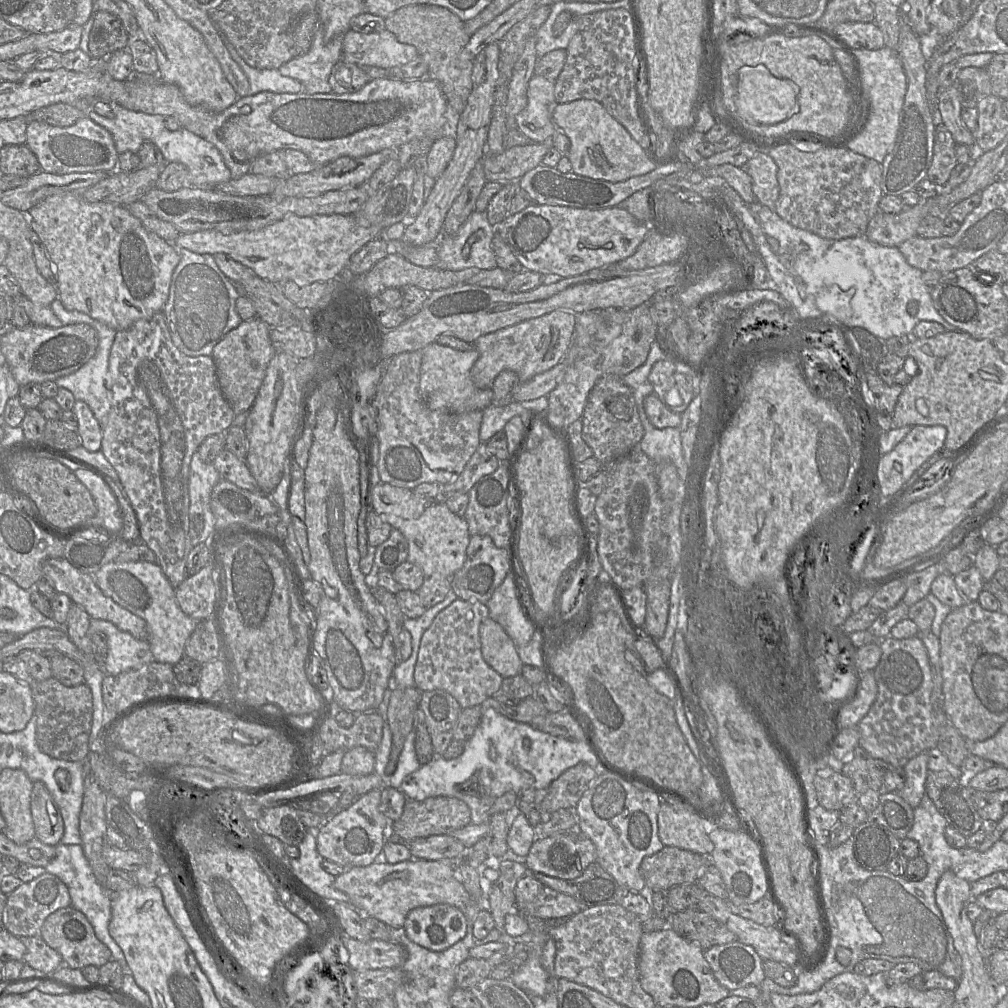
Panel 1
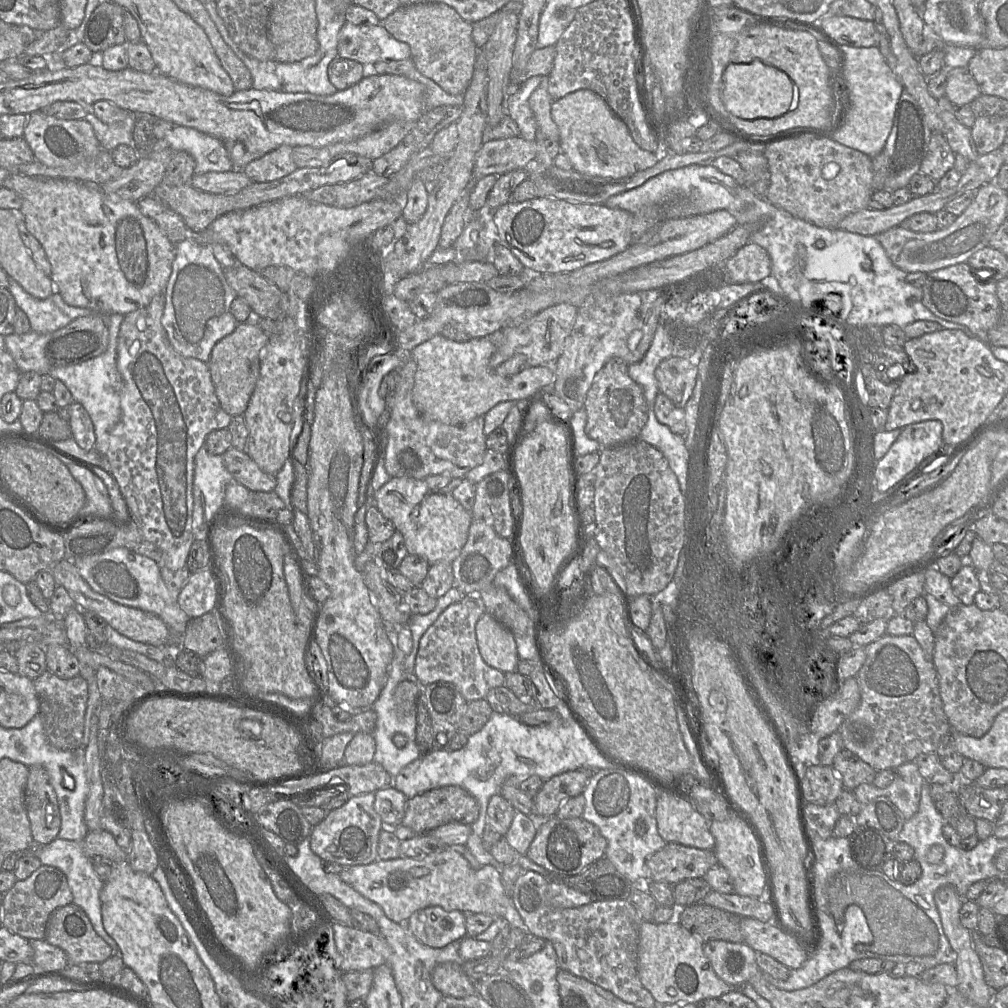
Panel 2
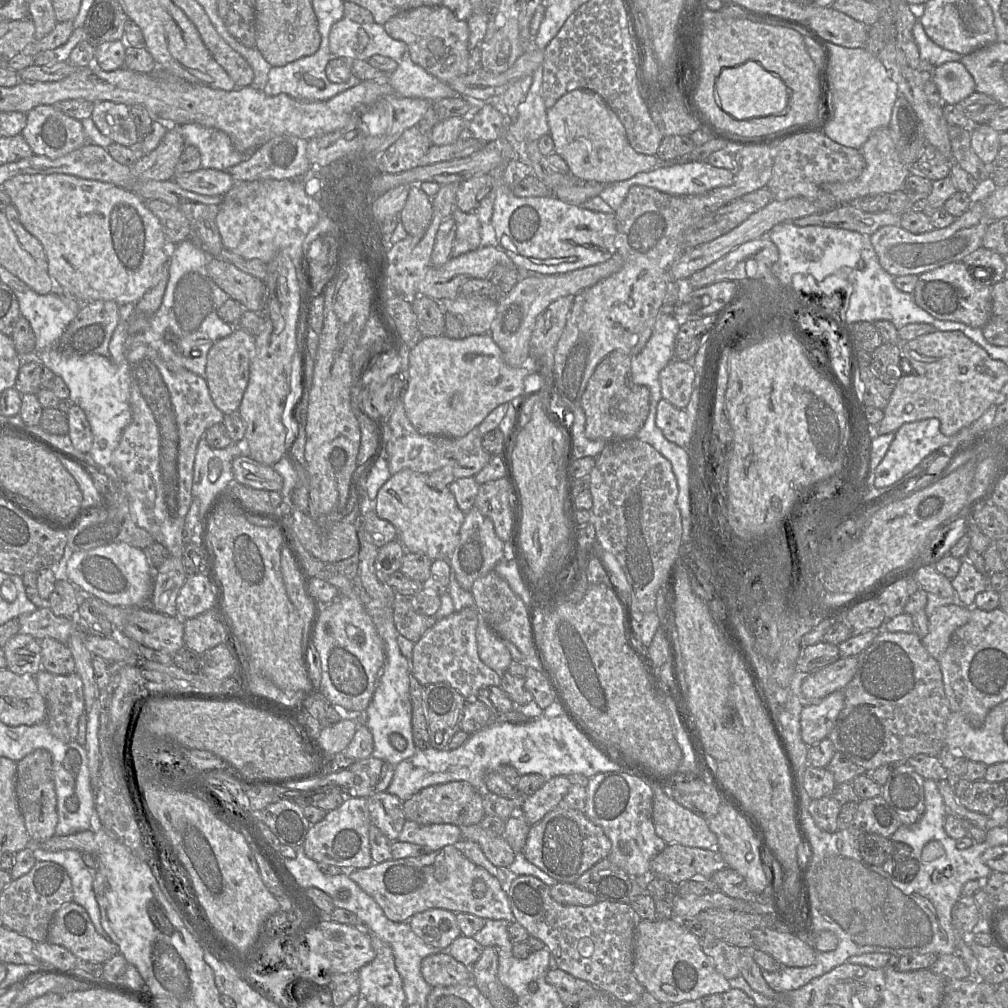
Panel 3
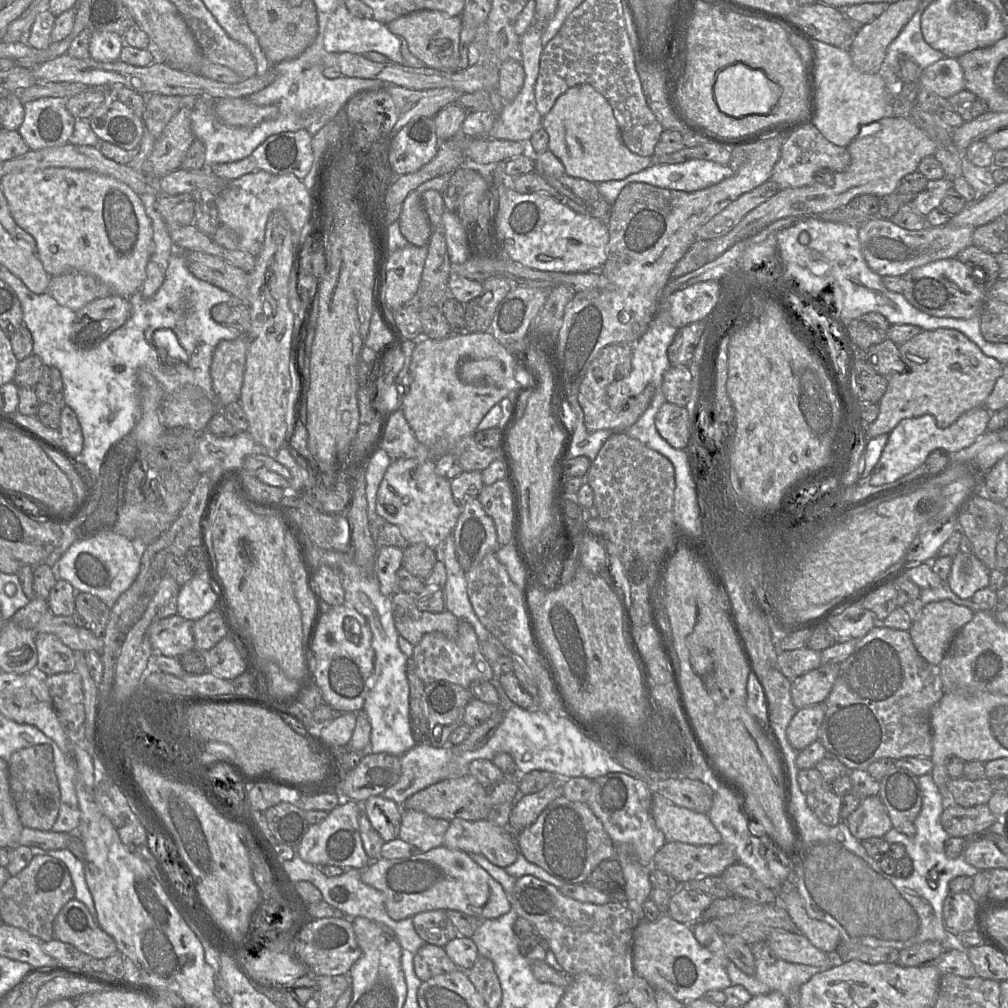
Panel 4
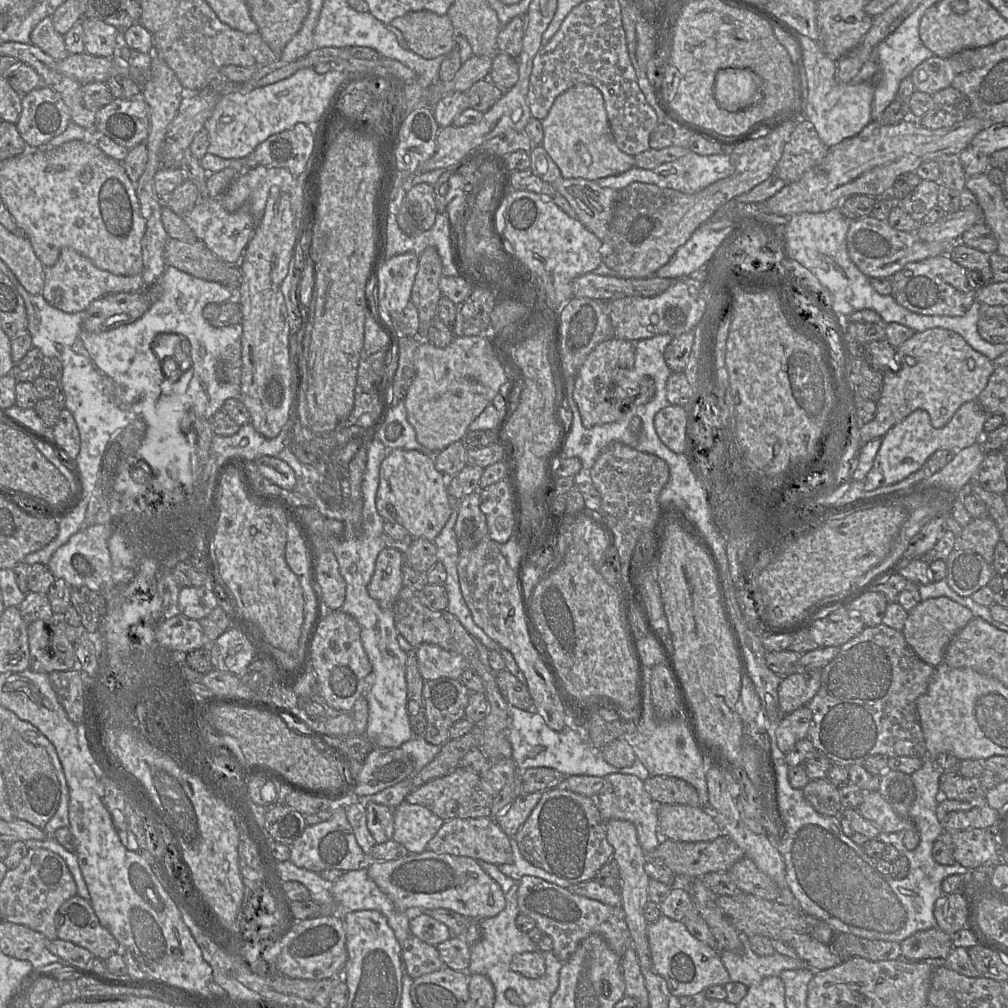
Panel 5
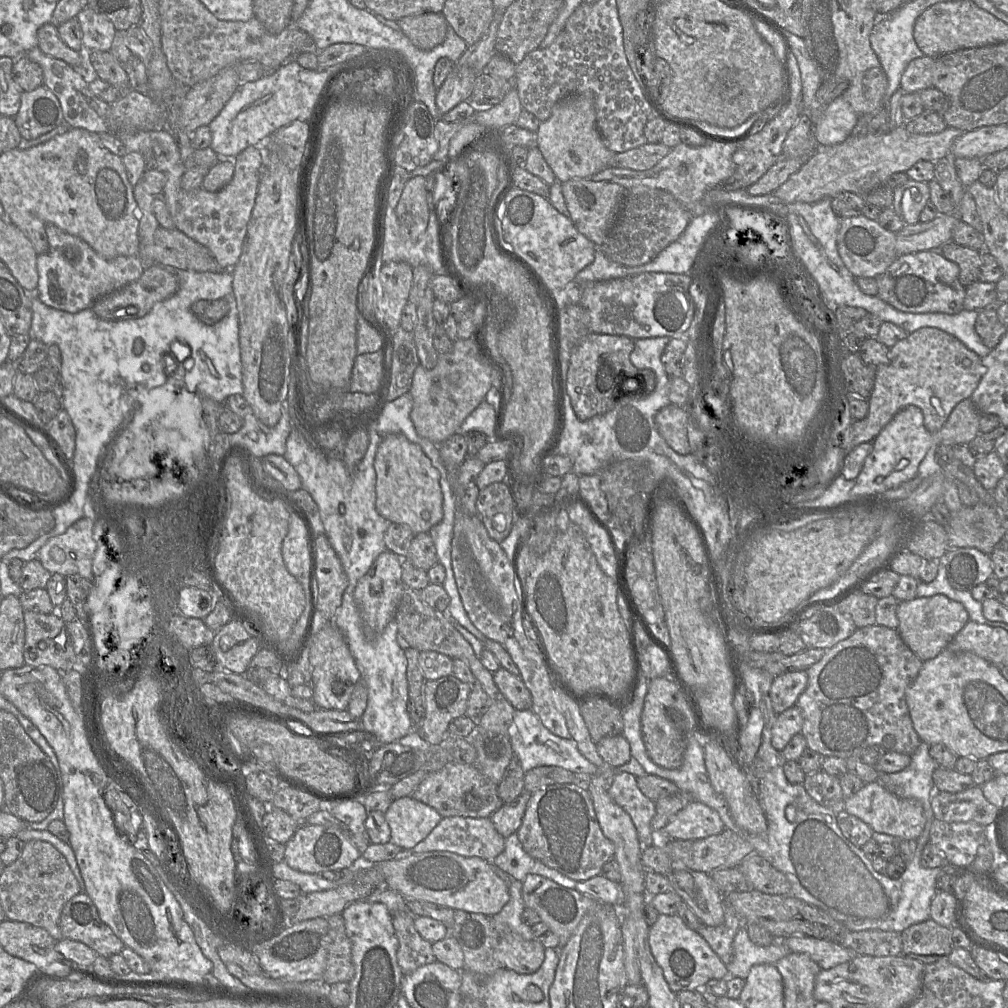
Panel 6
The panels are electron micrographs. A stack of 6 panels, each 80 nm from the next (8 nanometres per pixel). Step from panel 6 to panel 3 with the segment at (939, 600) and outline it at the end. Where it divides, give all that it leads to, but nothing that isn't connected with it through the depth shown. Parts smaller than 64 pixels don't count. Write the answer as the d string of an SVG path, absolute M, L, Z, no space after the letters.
M948 604L937 608L928 618L928 633L921 642L937 661L948 648L952 634L969 621L971 611L968 608Z

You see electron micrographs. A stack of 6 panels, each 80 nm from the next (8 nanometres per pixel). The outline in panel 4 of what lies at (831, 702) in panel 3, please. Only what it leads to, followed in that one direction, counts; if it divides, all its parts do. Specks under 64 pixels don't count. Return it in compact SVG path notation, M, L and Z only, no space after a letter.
M818 703L799 710L787 728L787 739L796 751L802 751L818 739L826 714L826 704Z

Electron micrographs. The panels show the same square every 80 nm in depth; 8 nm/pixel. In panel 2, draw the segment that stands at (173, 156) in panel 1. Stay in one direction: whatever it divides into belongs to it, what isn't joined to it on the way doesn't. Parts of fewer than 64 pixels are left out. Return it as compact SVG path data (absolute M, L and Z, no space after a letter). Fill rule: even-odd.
M90 109L84 119L91 124L102 149L110 152L119 145L132 145L134 113L130 113L123 122L111 126L100 121ZM174 126L161 143L174 152L189 153L195 161L194 175L235 170L224 144L219 139L196 129Z

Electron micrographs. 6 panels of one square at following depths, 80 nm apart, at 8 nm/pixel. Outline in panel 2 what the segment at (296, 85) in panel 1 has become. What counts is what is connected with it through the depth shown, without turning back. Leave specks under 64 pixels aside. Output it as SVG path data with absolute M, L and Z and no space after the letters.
M206 2L203 5L224 42L249 69L252 76L252 88L256 90L281 90L281 81L275 73L277 62L274 60L259 61L246 55L230 37L223 20L217 13L216 2Z

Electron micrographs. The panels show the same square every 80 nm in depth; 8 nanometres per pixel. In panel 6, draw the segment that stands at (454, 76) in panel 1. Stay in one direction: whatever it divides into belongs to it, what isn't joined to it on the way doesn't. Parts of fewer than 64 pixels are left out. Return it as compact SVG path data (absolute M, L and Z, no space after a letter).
M423 13L396 21L400 30L417 48L428 51L442 44L448 22L441 13Z

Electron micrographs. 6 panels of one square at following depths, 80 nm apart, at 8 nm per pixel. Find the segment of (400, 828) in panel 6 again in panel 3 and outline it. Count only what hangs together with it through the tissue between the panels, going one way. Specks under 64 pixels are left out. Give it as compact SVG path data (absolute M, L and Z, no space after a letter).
M406 820L398 840L425 846L430 851L436 851L447 845L460 848L462 834L461 828L454 824L420 825Z

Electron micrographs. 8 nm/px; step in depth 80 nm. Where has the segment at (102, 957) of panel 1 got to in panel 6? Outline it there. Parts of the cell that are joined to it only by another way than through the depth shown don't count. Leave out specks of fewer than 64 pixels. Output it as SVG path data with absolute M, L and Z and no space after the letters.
M79 893L63 907L59 919L63 939L79 941L100 956L110 958L125 947L122 940L104 923L87 893Z

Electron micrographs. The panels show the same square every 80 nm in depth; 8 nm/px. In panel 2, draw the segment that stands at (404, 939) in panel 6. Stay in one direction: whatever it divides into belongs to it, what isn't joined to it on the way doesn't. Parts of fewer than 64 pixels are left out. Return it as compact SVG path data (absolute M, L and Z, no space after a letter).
M452 962L439 964L433 969L432 983L443 996L465 998L477 994L476 984L466 976L460 965Z

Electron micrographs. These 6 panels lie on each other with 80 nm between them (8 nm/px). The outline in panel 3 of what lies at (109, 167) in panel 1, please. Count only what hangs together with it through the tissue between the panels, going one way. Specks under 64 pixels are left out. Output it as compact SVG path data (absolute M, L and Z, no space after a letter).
M39 105L27 112L26 116L26 126L21 134L35 155L55 159L87 144L80 120L63 114L53 105Z

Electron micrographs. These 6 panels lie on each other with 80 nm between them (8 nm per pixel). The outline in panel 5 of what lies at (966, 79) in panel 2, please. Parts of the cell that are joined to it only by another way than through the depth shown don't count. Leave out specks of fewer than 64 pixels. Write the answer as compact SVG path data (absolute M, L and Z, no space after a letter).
M933 56L919 64L911 73L916 91L930 95L948 88L953 80L953 70L948 59Z

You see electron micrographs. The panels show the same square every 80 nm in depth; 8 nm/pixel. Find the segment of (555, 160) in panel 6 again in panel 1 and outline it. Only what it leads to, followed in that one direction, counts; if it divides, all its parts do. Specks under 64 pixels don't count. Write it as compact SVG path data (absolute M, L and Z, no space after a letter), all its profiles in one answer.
M578 99L558 103L553 110L552 120L570 140L566 157L570 160L571 171L575 174L609 182L622 182L656 168L656 164L647 156L645 149L596 100Z

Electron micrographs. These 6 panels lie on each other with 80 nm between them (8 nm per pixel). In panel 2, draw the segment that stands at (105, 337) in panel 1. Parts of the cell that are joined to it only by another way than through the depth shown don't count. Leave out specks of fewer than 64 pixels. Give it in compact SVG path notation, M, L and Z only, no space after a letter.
M122 314L105 316L109 343L102 355L76 365L55 368L49 373L55 380L60 380L67 386L74 402L82 404L90 415L96 435L94 450L102 456L105 456L109 448L110 434L121 418L122 379L117 369L117 345L124 317Z

